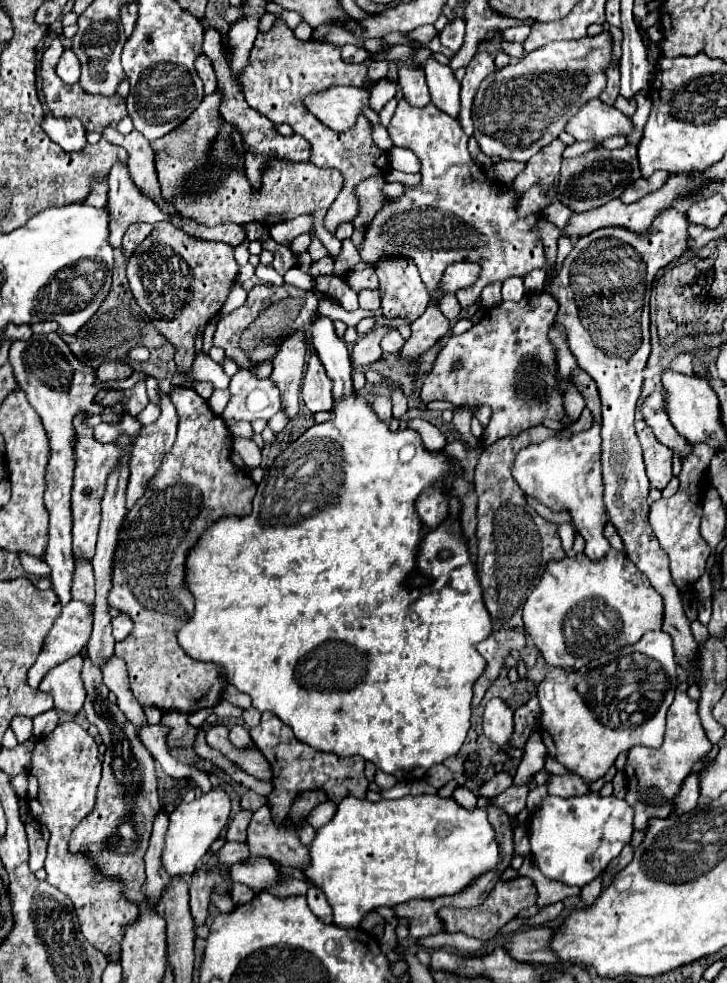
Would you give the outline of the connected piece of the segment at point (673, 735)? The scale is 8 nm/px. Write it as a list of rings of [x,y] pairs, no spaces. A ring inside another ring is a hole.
[[[679,684],[675,692],[675,700],[667,712],[667,726],[663,734],[661,748],[645,748],[645,746],[635,746],[629,750],[627,758],[627,768],[625,768],[625,778],[627,778],[627,804],[633,806],[635,810],[635,830],[645,830],[651,818],[669,818],[673,802],[671,798],[677,794],[679,786],[683,780],[689,776],[691,768],[695,762],[701,760],[711,750],[711,742],[705,736],[701,718],[697,714],[697,702],[693,702],[687,696],[687,684]],[[655,790],[661,794],[661,798],[645,796],[645,792]]]

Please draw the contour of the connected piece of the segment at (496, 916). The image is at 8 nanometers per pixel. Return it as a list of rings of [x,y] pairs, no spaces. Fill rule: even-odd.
[[[515,878],[507,882],[497,882],[497,886],[491,890],[489,898],[477,906],[477,908],[443,908],[439,912],[445,930],[449,932],[463,932],[467,936],[479,938],[479,940],[489,940],[493,938],[509,920],[513,920],[523,908],[531,908],[537,902],[537,888],[531,878]]]

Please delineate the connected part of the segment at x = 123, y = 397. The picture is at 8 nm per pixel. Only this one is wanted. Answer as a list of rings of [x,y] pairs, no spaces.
[[[137,382],[129,390],[109,390],[107,396],[101,400],[101,406],[111,406],[115,402],[121,402],[129,416],[137,416],[149,404],[149,398],[145,392],[145,382]]]

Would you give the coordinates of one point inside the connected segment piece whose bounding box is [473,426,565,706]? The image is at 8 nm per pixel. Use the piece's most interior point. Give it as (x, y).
(515, 543)

